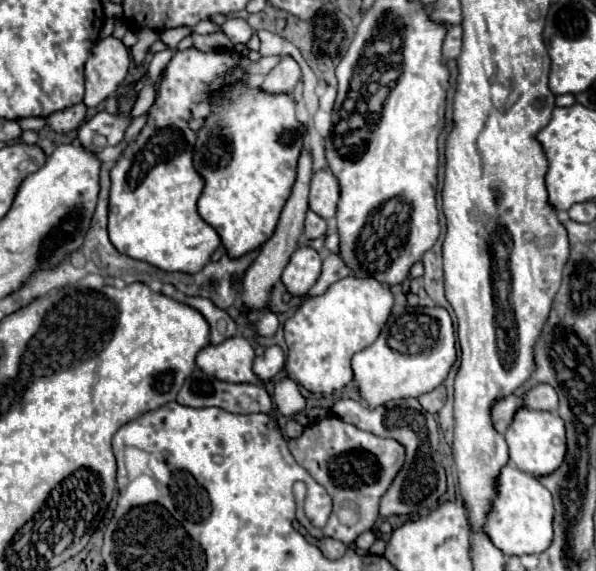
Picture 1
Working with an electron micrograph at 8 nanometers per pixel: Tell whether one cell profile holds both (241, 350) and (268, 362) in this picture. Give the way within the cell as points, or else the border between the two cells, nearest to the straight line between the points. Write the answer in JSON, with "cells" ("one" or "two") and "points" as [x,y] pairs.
{"cells":"two","points":[[258,353],[257,356],[254,358],[252,370],[253,373],[255,373],[255,375],[260,379],[261,383]]}

